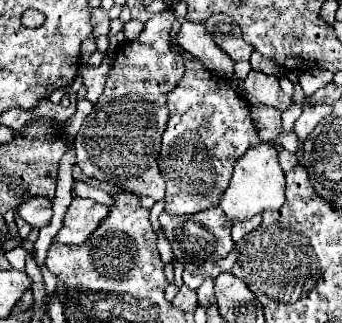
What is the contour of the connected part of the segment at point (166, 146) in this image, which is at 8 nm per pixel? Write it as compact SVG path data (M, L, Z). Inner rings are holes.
M187 62L185 76L177 84L177 88L167 96L167 106L169 106L169 122L163 134L163 144L159 154L161 176L167 184L165 212L173 216L183 216L183 214L195 214L215 208L229 184L231 168L235 160L243 156L247 148L253 148L255 144L261 142L255 124L251 122L247 104L237 92L231 90L227 80L221 80L219 76L211 76L211 72L207 72L207 68L201 62Z

